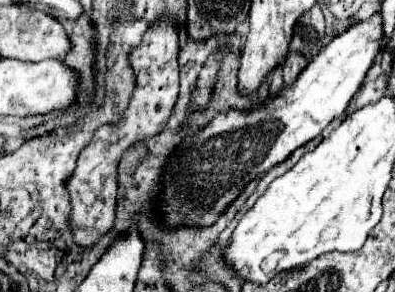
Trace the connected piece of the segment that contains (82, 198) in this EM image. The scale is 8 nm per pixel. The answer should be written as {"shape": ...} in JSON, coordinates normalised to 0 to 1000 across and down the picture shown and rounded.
{"shape":[[[405,58],[359,120],[349,161],[324,182],[329,229],[344,264],[344,298],[324,346],[309,401],[278,428],[258,428],[233,462],[228,490],[213,503],[192,551],[192,579],[172,613],[177,661],[177,791],[197,846],[238,846],[248,818],[289,777],[294,743],[294,606],[299,545],[339,490],[395,462],[405,428],[435,387],[451,339],[451,113],[435,58]]]}

